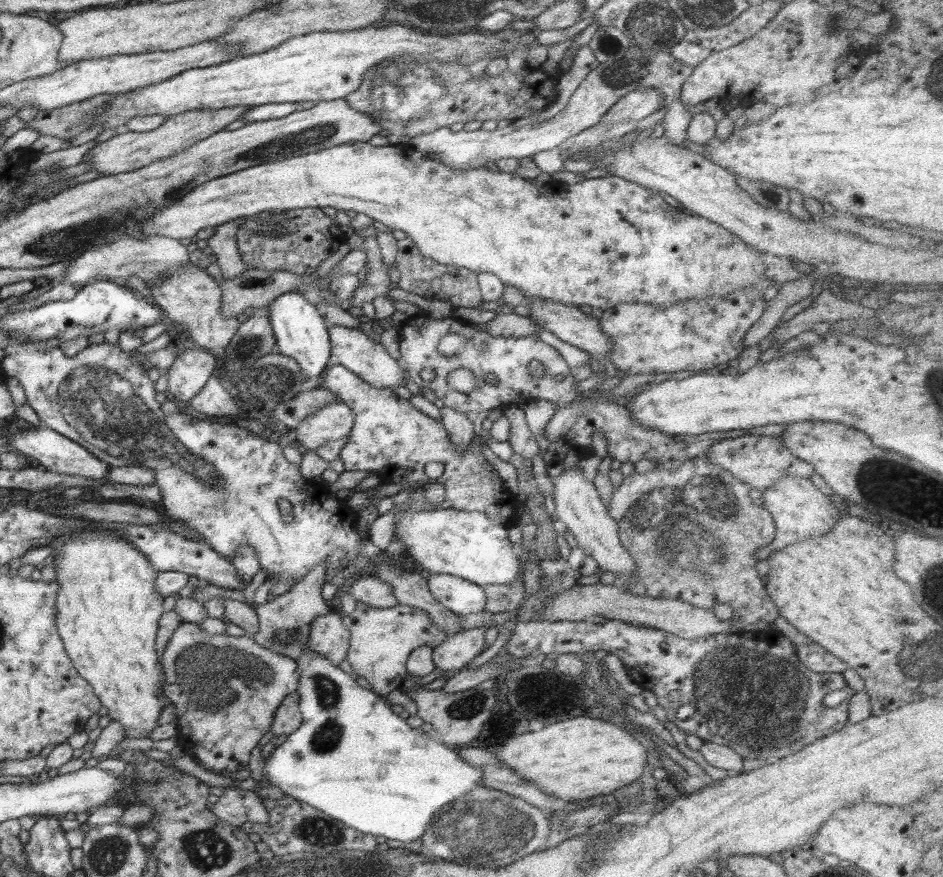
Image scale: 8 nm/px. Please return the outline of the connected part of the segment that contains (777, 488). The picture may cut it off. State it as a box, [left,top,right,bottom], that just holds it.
[756,475,846,561]

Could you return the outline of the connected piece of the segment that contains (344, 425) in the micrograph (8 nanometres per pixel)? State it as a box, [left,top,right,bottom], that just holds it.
[293,400,354,451]

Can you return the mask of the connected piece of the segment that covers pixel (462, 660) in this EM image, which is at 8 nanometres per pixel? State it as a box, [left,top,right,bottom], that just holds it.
[433,628,488,673]

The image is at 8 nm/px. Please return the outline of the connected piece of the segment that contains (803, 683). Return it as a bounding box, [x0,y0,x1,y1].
[504,619,849,762]

